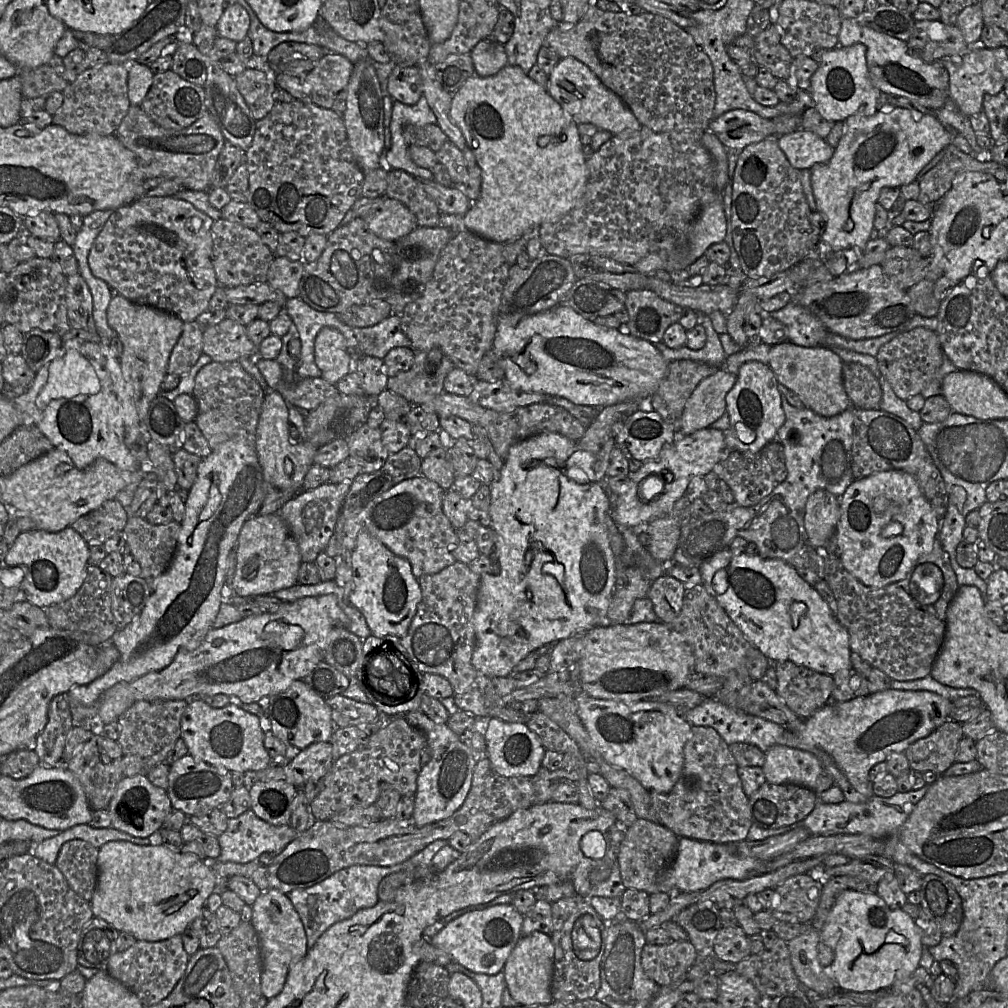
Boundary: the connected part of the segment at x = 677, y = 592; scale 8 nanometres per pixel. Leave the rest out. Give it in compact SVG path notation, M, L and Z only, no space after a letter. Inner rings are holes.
M663 575L652 582L647 596L660 622L672 624L681 611L684 591L683 583L669 575Z

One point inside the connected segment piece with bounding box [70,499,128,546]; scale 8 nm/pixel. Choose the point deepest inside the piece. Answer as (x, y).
(96, 527)

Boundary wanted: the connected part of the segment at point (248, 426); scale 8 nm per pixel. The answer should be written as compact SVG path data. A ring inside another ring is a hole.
M211 362L200 369L195 377L193 397L198 413L195 423L213 450L219 444L234 437L243 438L255 447L256 430L265 391L259 383L236 362Z

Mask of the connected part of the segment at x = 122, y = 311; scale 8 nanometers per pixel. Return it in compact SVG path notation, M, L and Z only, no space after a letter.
M115 294L109 303L107 321L123 345L120 356L121 370L126 382L132 386L140 423L141 438L135 443L147 448L151 438L146 428L145 416L151 402L161 391L161 383L167 375L169 358L181 336L184 322L173 314L133 302L120 294Z

